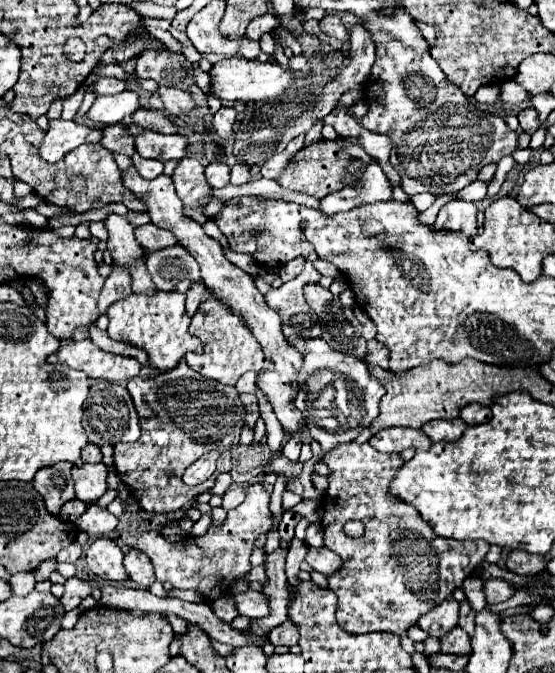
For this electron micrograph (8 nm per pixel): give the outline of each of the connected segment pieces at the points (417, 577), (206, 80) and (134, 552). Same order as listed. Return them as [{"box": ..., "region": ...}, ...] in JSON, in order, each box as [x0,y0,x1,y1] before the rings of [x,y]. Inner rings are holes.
[{"box":[321,443,489,635],"region":[[[345,443],[321,457],[331,473],[327,475],[329,487],[323,495],[323,519],[321,527],[325,533],[325,547],[335,551],[345,563],[333,577],[329,577],[329,589],[337,593],[337,623],[349,633],[369,633],[369,631],[391,631],[395,635],[405,635],[407,627],[417,623],[417,619],[429,609],[443,603],[453,589],[461,587],[463,579],[473,575],[473,569],[485,559],[489,549],[487,541],[449,541],[437,537],[433,529],[421,519],[413,505],[397,499],[389,491],[389,483],[395,473],[403,467],[403,459],[397,453],[379,453],[369,443]],[[359,519],[365,523],[365,535],[361,539],[349,539],[343,533],[347,521]]]},{"box":[195,67,211,97],"region":[[[195,67],[195,81],[197,81],[197,85],[199,85],[199,89],[207,95],[207,97],[211,97],[211,75],[209,73],[203,73],[199,67]]]},{"box":[123,549,155,587],"region":[[[129,549],[129,553],[123,559],[123,567],[127,571],[127,575],[139,583],[141,587],[149,587],[155,581],[155,573],[153,573],[153,563],[149,561],[149,557],[139,551],[139,549]]]}]

